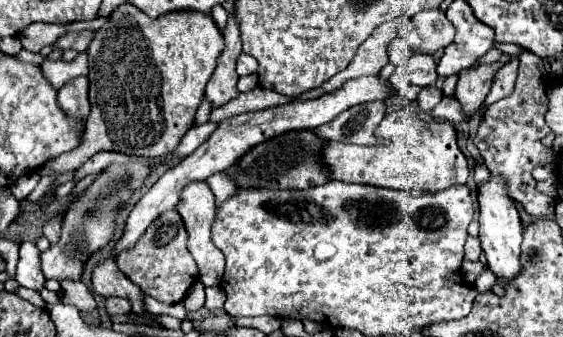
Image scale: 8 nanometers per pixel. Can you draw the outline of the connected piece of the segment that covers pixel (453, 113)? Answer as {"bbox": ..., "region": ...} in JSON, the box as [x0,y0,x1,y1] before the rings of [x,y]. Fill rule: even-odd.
{"bbox":[432,95,466,123],"region":[[[444,95],[444,99],[434,107],[432,115],[446,119],[446,121],[452,121],[452,123],[466,121],[466,113],[462,113],[462,105],[458,105],[458,99],[454,95],[452,97]]]}

